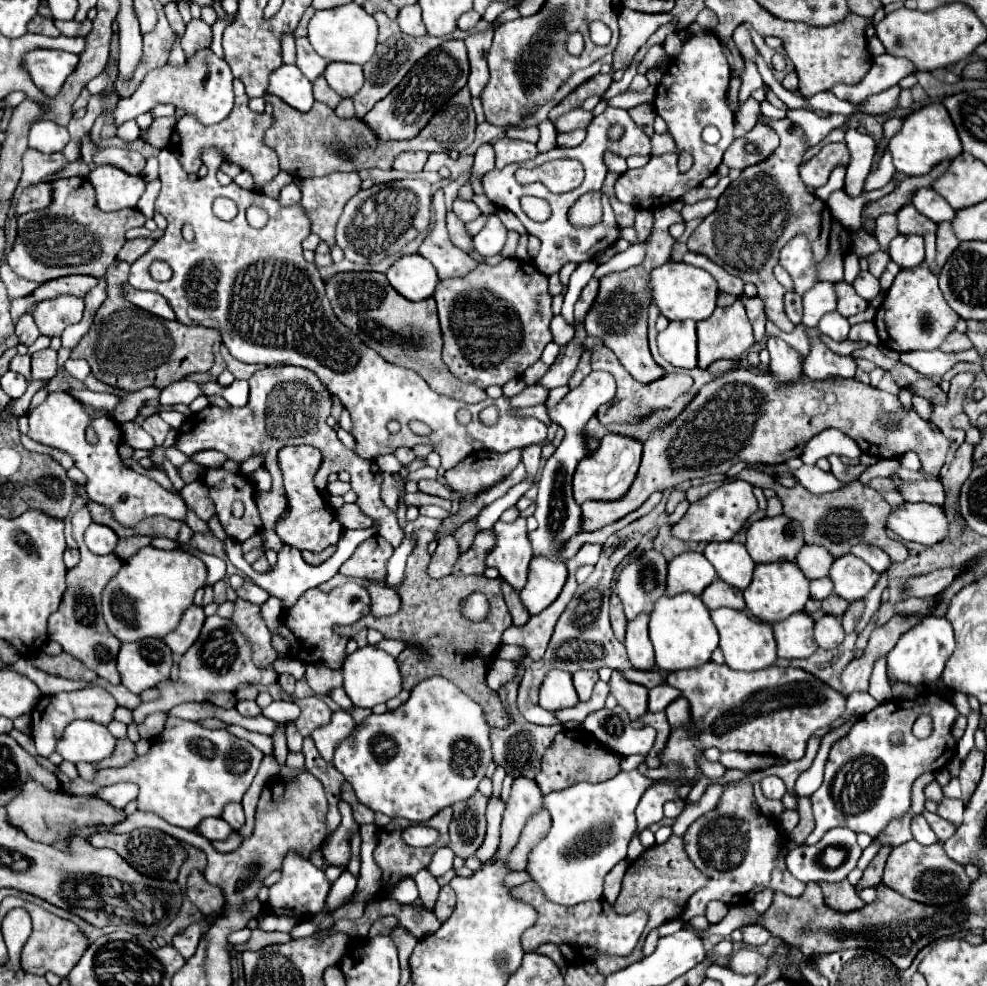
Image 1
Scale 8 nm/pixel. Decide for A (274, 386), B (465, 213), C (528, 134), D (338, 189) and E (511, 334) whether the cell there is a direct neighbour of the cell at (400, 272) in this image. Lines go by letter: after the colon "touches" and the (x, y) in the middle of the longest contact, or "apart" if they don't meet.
A: apart
B: apart
C: apart
D: apart
E: touches (435, 288)

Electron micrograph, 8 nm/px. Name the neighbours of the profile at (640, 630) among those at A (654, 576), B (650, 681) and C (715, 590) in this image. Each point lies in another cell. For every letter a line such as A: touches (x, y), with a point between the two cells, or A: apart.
A: touches (638, 615)
B: touches (640, 669)
C: apart

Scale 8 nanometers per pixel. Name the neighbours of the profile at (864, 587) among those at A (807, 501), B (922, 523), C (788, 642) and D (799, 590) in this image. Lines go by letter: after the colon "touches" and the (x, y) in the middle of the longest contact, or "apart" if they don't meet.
A: touches (842, 555)
B: apart
C: apart
D: apart

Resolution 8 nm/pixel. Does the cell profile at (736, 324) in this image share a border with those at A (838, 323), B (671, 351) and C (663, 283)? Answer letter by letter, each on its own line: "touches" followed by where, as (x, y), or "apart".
A: apart
B: touches (697, 344)
C: touches (708, 317)

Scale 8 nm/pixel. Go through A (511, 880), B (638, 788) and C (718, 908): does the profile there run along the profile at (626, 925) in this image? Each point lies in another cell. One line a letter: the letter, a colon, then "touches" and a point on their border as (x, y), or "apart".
A: touches (522, 883)
B: touches (557, 902)
C: apart

